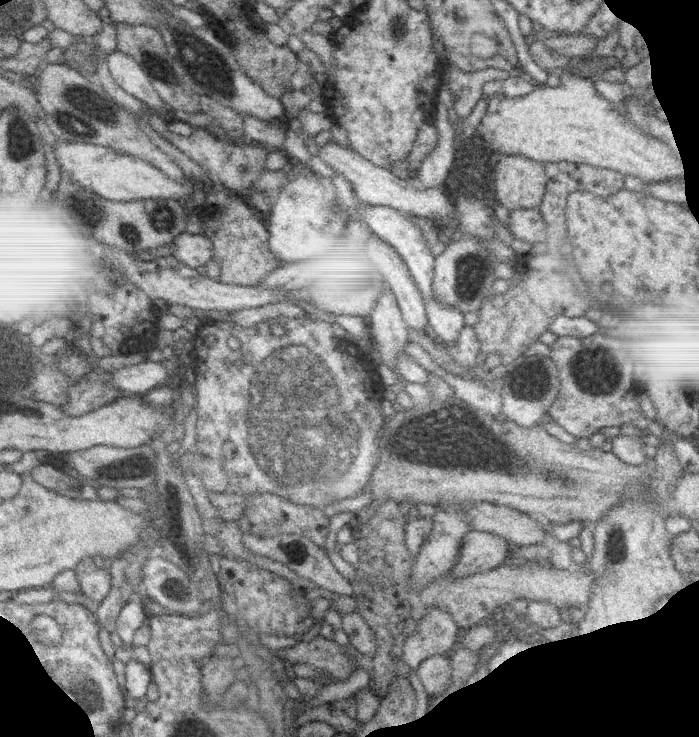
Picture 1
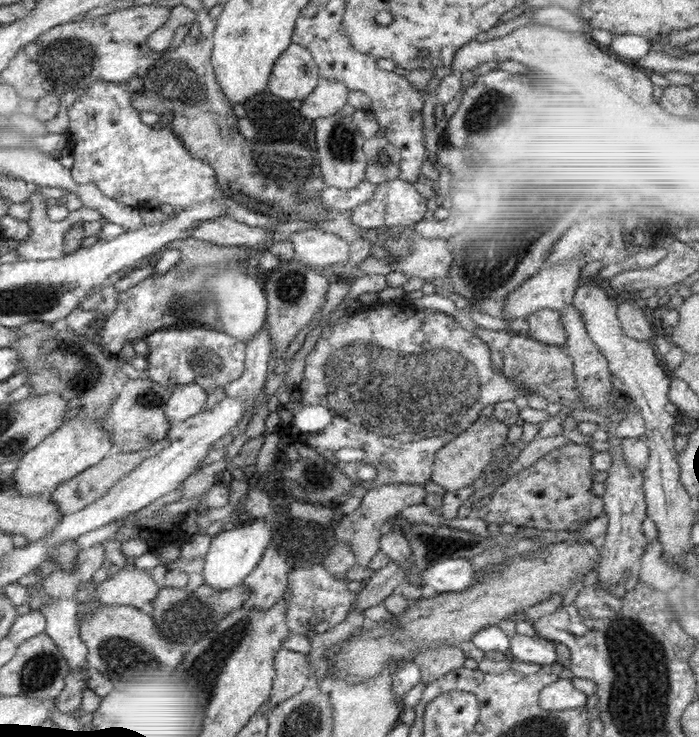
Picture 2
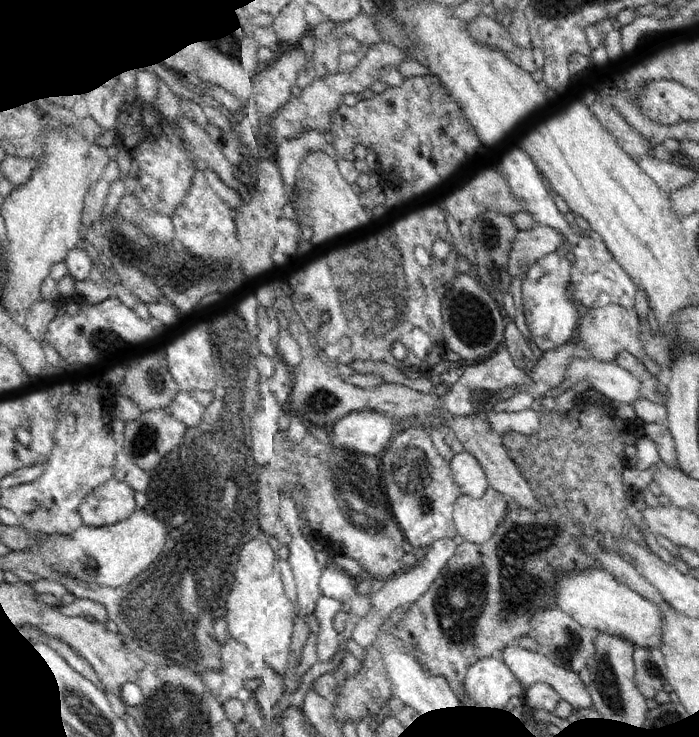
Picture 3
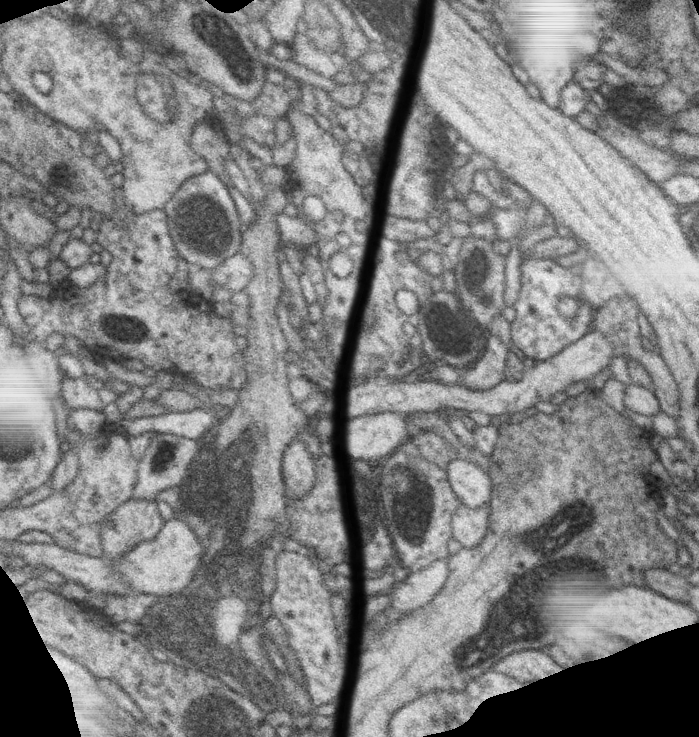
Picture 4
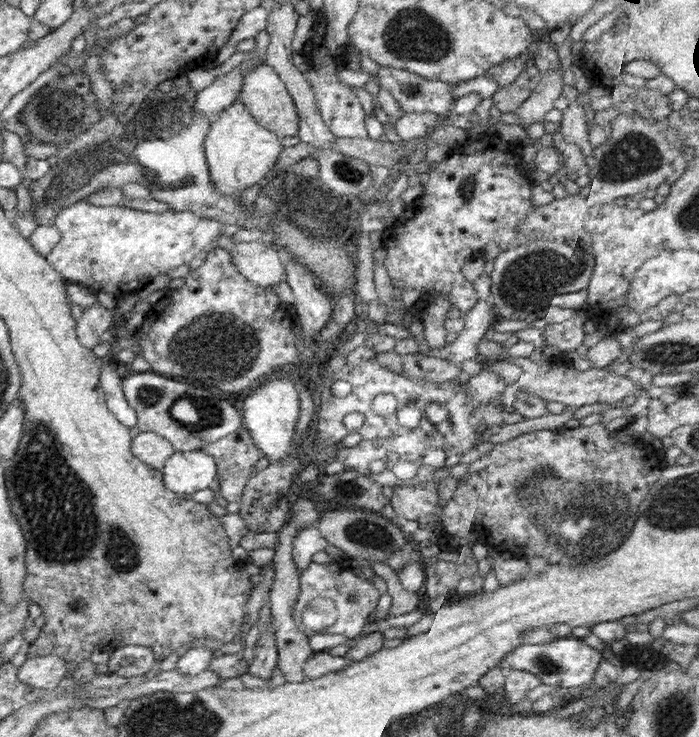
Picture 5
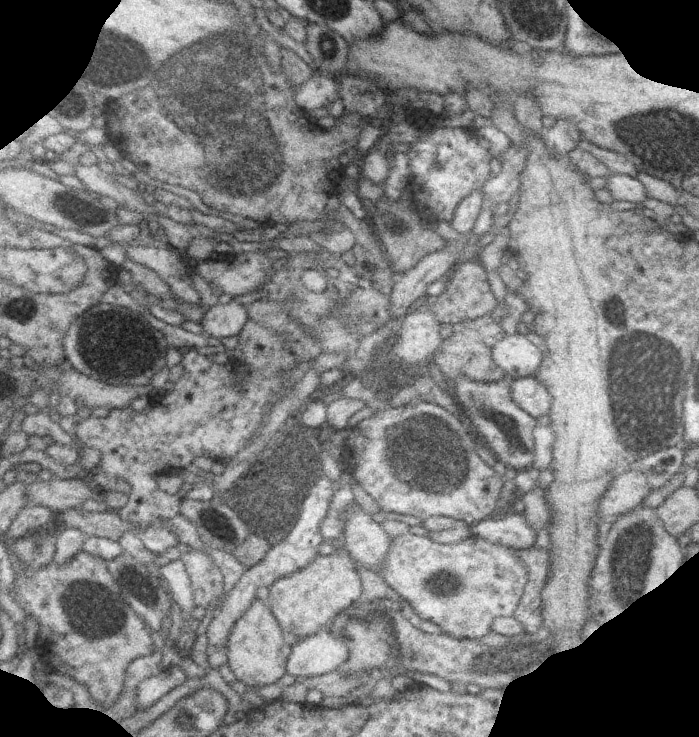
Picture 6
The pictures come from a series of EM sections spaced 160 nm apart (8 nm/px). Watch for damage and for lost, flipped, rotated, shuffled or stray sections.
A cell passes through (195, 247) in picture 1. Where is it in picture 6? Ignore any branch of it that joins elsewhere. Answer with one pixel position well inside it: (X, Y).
(517, 356)

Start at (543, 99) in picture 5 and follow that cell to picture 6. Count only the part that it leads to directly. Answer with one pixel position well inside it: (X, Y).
(58, 493)

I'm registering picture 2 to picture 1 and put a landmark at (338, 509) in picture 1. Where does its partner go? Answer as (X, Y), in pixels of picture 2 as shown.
(489, 391)

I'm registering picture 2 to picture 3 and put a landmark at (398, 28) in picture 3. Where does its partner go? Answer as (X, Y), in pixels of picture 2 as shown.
(654, 500)

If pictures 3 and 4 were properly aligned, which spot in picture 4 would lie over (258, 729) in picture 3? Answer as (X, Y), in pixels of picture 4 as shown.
(302, 733)

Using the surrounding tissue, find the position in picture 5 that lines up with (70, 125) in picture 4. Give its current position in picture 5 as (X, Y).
(686, 178)

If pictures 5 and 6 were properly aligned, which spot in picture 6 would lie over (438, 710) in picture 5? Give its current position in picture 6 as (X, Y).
(437, 10)

